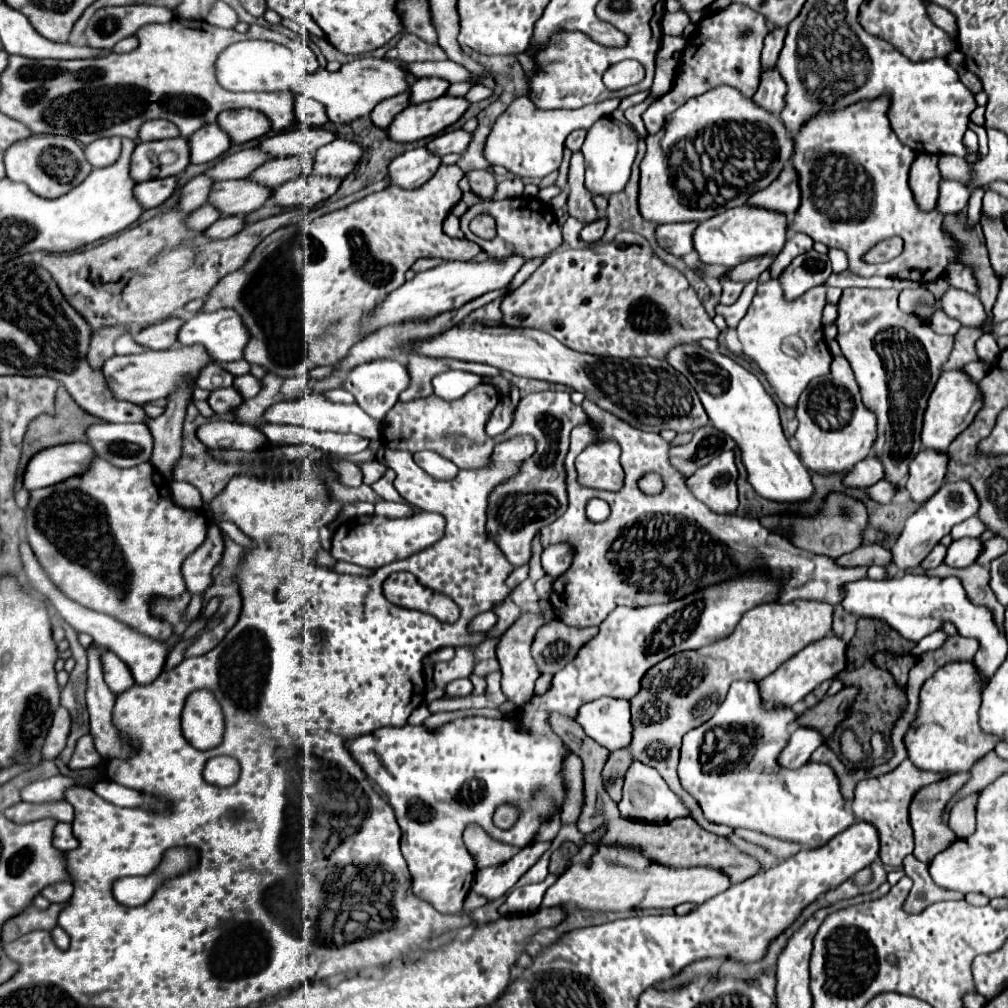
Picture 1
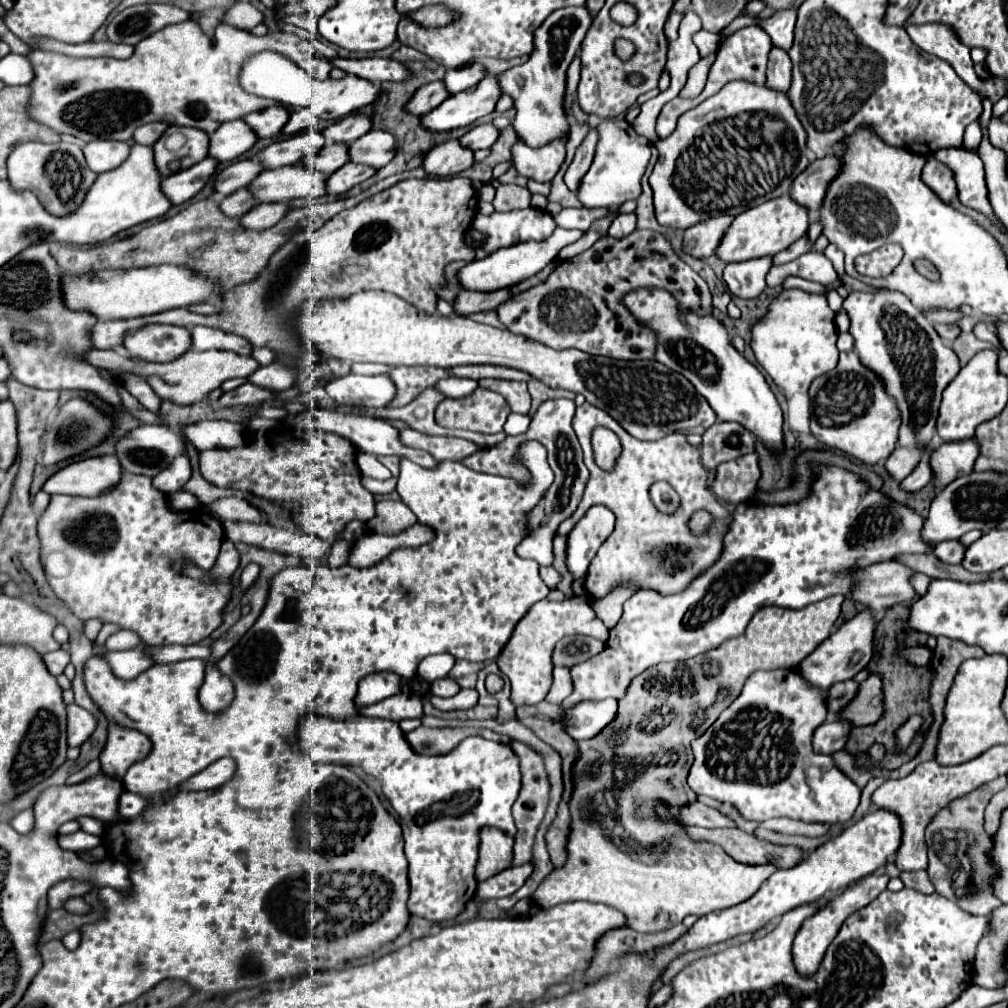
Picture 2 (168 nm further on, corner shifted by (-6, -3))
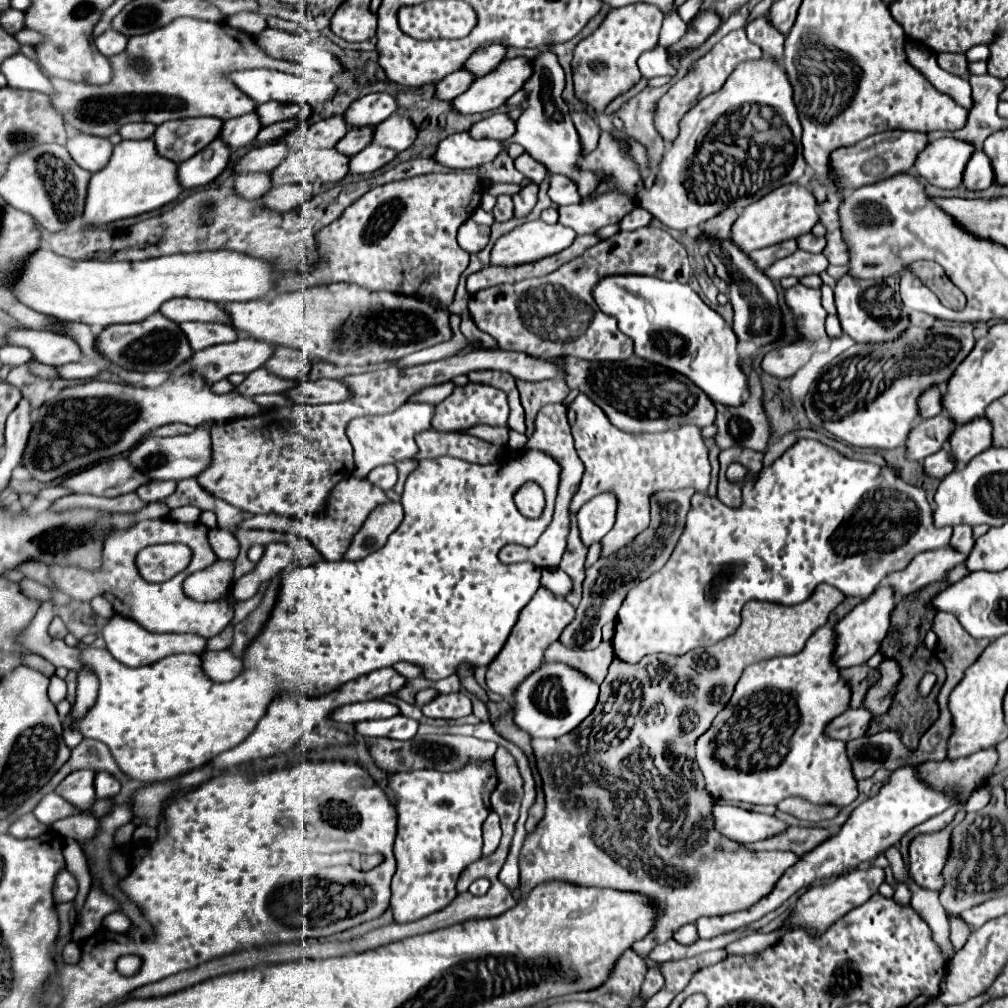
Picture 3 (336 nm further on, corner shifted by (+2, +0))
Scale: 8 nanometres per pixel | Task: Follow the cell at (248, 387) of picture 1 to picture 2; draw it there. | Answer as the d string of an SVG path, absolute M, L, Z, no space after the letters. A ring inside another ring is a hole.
M275 361L269 367L259 367L247 381L257 385L257 387L265 387L273 393L279 393L279 391L285 391L285 389L295 385L297 371L293 371L293 369L285 367L283 363Z

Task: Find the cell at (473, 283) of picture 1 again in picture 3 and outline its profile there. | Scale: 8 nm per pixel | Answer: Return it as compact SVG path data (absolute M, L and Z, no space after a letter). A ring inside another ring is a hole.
M533 220L501 236L491 252L491 264L525 264L553 256L573 244L577 234L561 224Z

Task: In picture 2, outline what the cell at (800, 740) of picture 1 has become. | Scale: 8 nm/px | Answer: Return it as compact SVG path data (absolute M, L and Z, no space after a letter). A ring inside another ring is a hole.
M825 721L813 733L813 751L823 755L833 755L843 749L847 735L851 731L849 721Z

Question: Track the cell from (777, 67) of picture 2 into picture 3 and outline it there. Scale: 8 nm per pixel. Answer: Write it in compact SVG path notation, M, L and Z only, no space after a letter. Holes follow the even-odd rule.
M761 16L761 18L755 18L753 22L749 22L745 32L747 32L747 38L753 44L763 48L765 56L773 56L773 60L779 60L779 62L783 60L783 40L785 40L785 36L771 26L767 16Z

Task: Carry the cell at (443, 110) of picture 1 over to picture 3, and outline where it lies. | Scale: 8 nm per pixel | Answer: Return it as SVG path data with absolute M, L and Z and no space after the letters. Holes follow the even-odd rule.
M507 58L487 76L477 78L469 92L463 92L453 100L453 108L465 114L489 112L501 108L521 86L531 78L533 66L529 58Z

